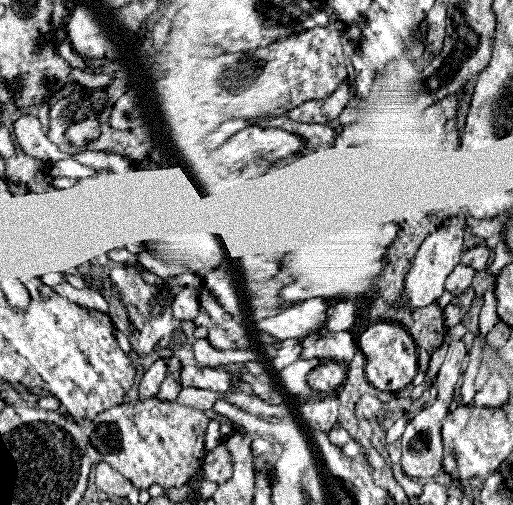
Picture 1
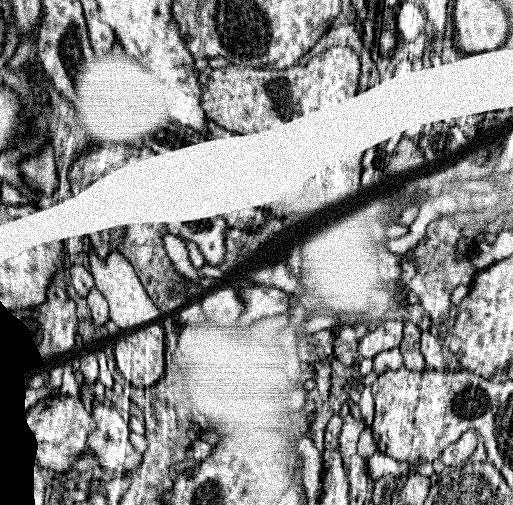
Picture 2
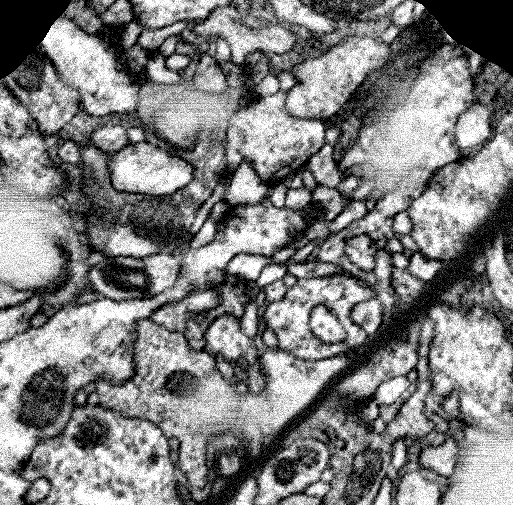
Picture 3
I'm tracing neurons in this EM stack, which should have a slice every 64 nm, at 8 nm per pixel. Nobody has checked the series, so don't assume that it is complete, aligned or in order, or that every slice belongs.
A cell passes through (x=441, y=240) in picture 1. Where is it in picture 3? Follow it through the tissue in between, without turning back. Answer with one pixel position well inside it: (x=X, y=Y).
(x=139, y=167)

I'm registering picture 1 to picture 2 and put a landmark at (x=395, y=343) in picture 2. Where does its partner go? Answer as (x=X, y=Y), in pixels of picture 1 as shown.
(x=182, y=381)

